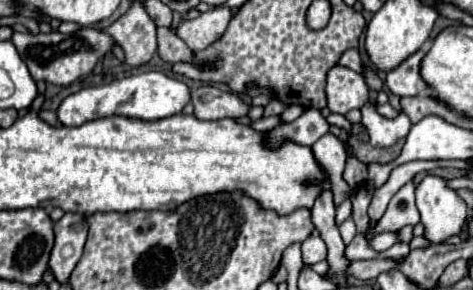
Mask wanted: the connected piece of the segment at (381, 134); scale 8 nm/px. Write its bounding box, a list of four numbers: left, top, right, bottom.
[361,92,411,148]

